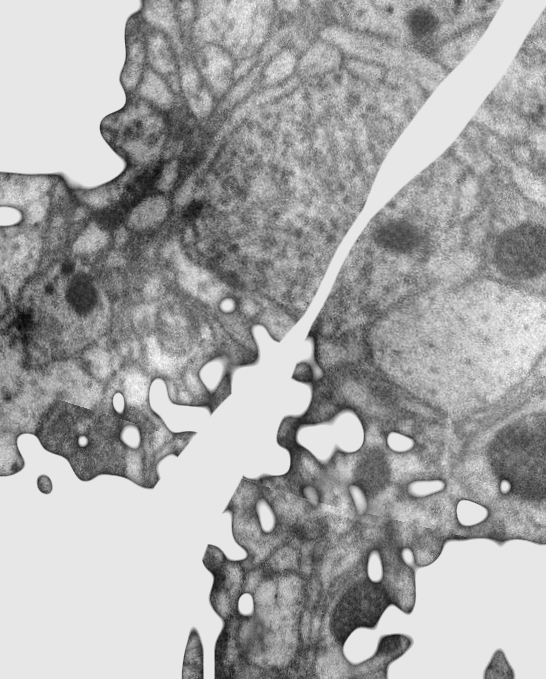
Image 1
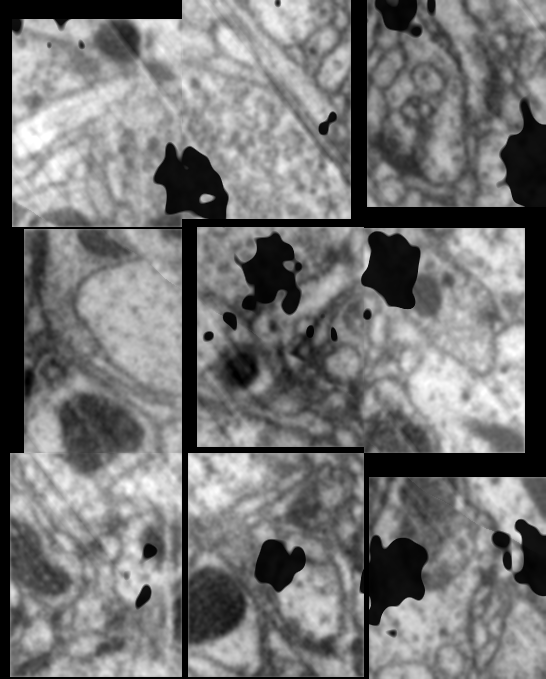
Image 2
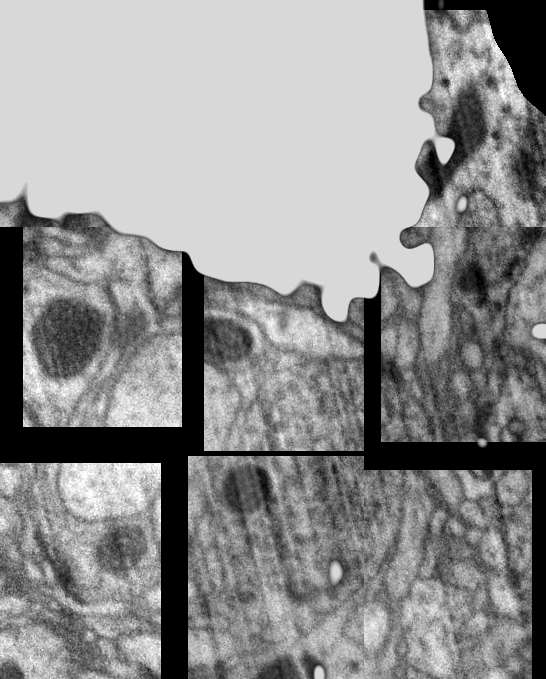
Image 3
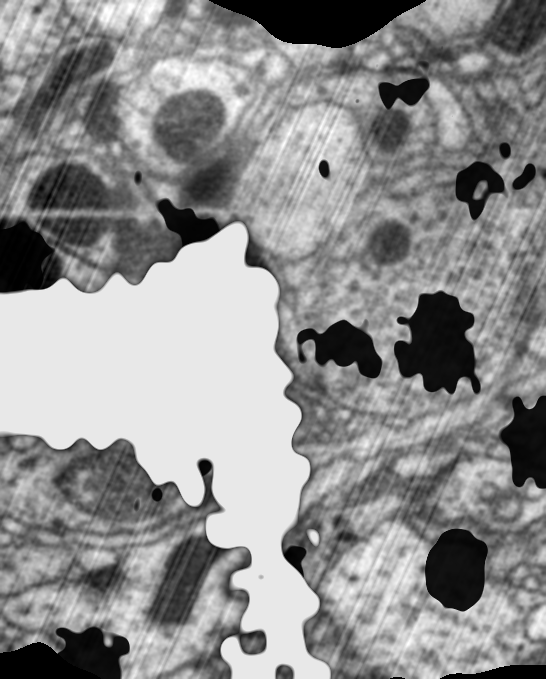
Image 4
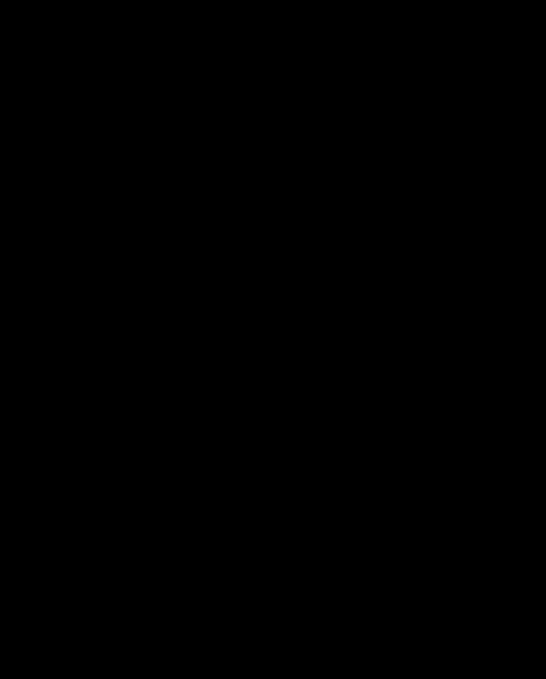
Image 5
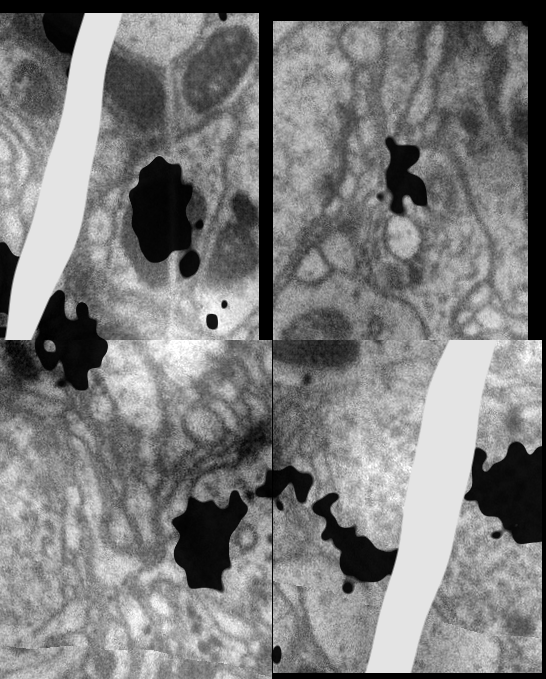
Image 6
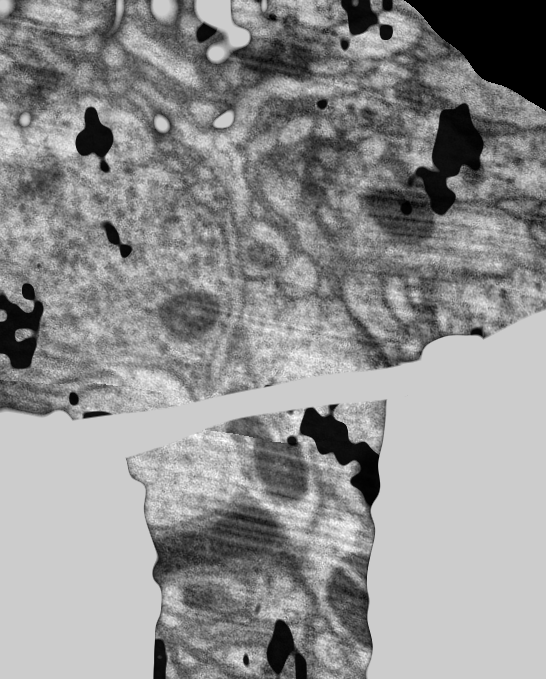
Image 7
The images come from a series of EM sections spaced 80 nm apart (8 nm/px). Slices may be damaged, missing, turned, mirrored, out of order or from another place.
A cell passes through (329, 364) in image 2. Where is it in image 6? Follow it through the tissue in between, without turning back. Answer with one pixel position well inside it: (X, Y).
(365, 45)

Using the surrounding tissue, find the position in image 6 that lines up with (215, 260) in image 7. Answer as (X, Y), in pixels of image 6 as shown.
(26, 615)

